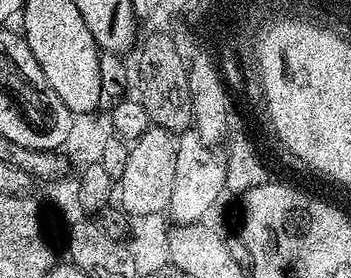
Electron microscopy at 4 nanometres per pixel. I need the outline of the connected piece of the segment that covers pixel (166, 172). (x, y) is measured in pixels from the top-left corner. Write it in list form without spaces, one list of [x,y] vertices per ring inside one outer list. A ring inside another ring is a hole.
[[[149,127],[146,135],[131,142],[126,155],[126,167],[115,190],[114,197],[119,208],[123,209],[129,218],[140,216],[155,218],[156,213],[163,214],[170,203],[170,195],[174,191],[174,163],[176,162],[177,138],[167,129]]]

